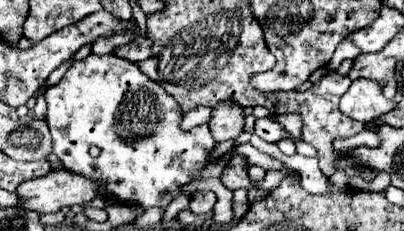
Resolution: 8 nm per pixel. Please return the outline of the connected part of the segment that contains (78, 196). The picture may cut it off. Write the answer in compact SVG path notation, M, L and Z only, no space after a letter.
M51 170L47 176L21 182L17 194L23 198L23 208L39 214L59 212L75 204L87 204L101 194L97 184L87 176L77 176L69 170Z

